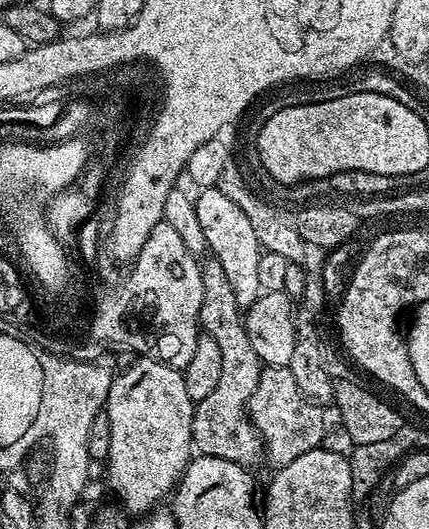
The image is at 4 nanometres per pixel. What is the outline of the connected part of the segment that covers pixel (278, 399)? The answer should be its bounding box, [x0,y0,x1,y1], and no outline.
[247,366,323,468]

